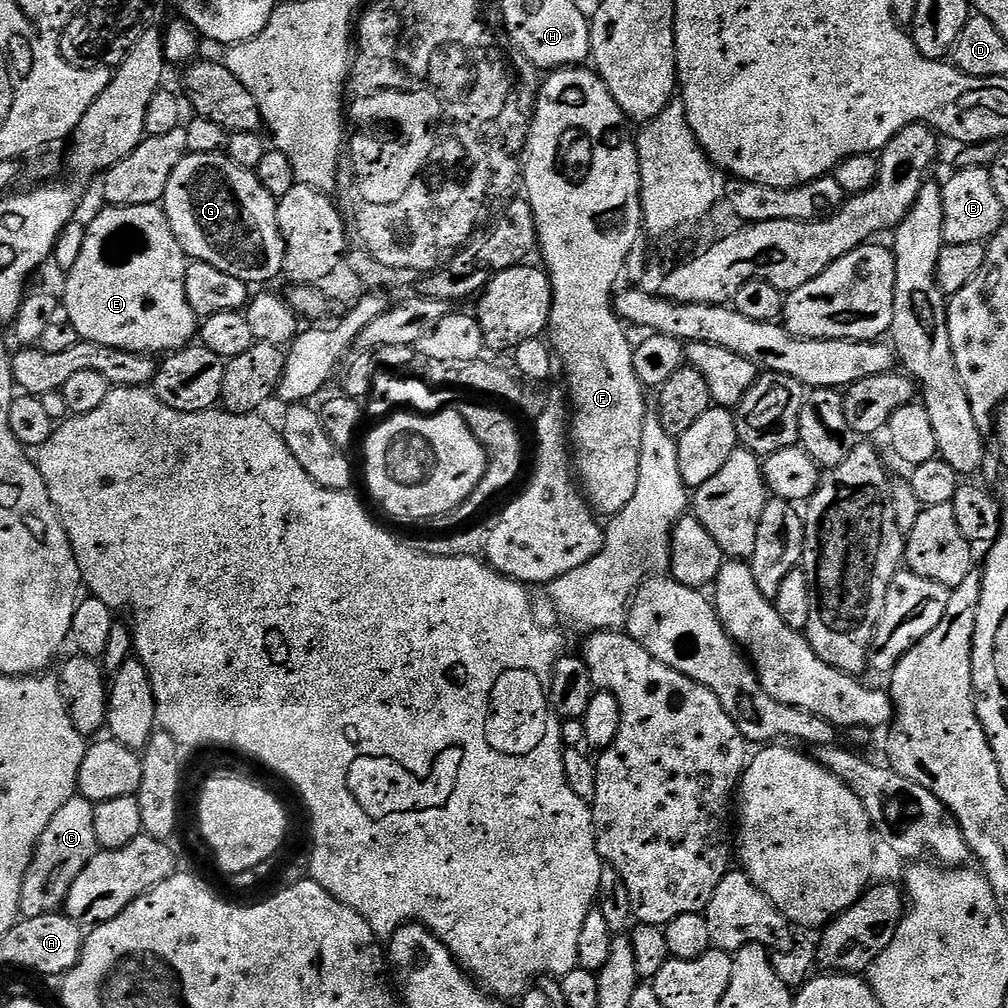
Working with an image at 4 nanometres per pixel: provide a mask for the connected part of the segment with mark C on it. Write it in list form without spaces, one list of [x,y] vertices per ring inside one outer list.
[[[77,794],[70,798],[70,802],[66,802],[66,806],[62,806],[62,810],[58,810],[58,814],[54,814],[50,826],[46,826],[36,847],[36,853],[32,855],[32,864],[28,867],[24,889],[20,895],[20,911],[25,917],[38,918],[47,912],[57,911],[67,900],[70,886],[74,886],[74,878],[78,878],[78,874],[82,874],[82,870],[86,870],[86,866],[95,858],[98,851],[94,828],[95,810],[96,805],[91,800]]]

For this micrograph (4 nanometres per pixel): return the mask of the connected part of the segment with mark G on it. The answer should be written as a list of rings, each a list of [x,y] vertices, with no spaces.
[[[215,152],[184,155],[182,162],[174,166],[170,182],[166,182],[162,207],[170,222],[170,230],[189,261],[206,262],[222,270],[222,274],[230,274],[230,278],[238,278],[249,286],[268,286],[284,271],[284,239],[278,226],[277,203],[277,197],[262,186],[253,169],[238,166],[227,154]]]

